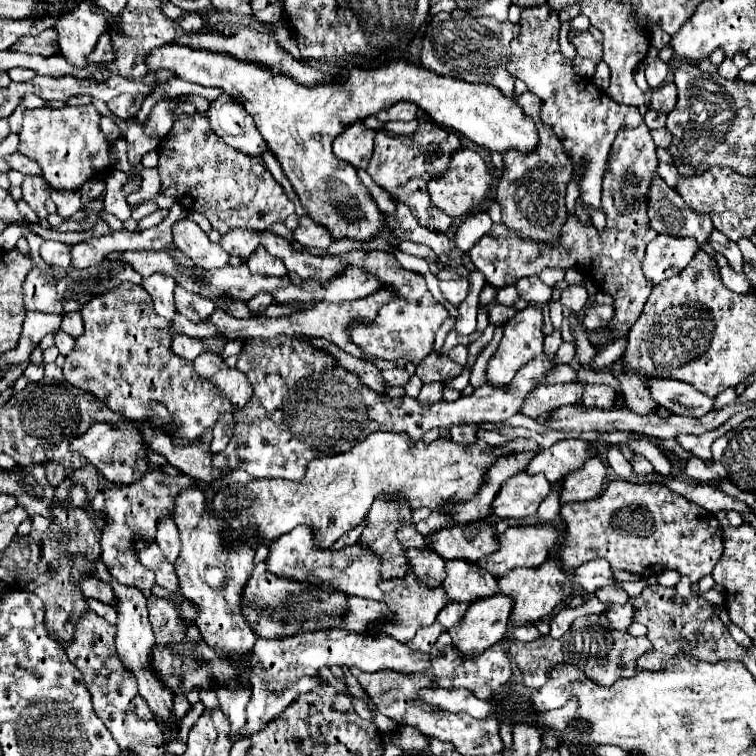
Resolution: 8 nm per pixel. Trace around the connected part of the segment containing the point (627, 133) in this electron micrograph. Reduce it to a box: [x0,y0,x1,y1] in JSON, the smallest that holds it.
[469,123,657,342]

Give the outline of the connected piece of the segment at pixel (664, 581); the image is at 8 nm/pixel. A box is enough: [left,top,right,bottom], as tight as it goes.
[657,570,681,587]

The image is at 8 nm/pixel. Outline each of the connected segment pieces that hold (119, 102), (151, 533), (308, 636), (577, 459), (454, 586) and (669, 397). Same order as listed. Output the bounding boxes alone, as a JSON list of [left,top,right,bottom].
[[107,95,141,119],[101,469,197,589],[241,629,429,737],[525,439,589,483],[443,561,497,601],[649,377,713,417]]

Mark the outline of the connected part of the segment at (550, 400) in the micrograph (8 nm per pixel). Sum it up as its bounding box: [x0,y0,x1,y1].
[521,383,583,417]

